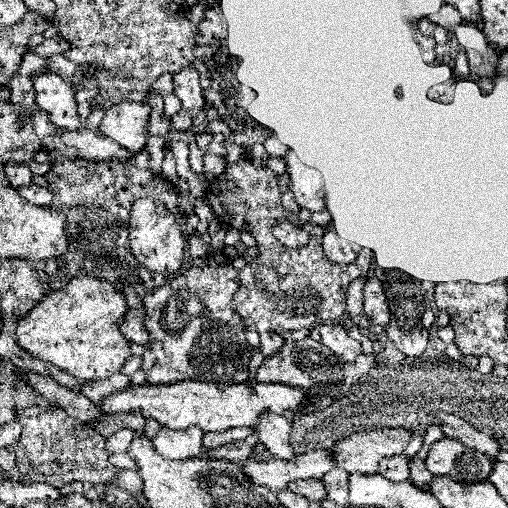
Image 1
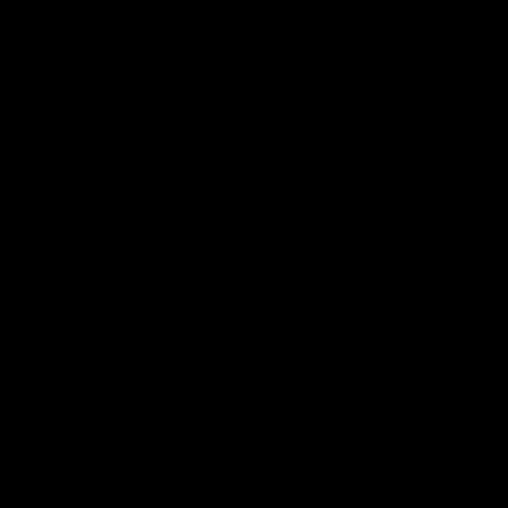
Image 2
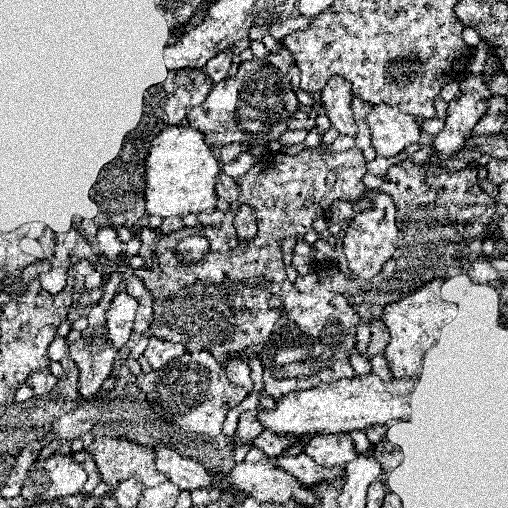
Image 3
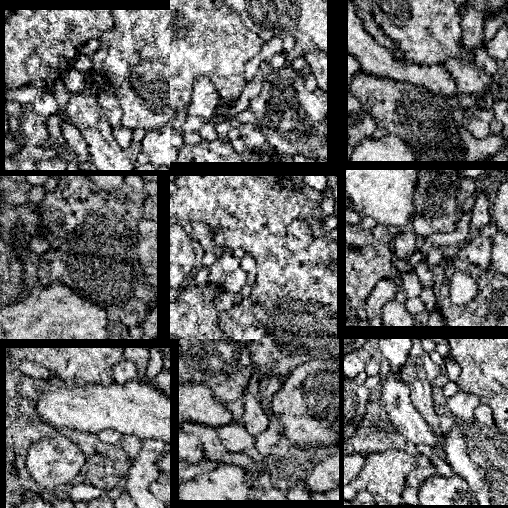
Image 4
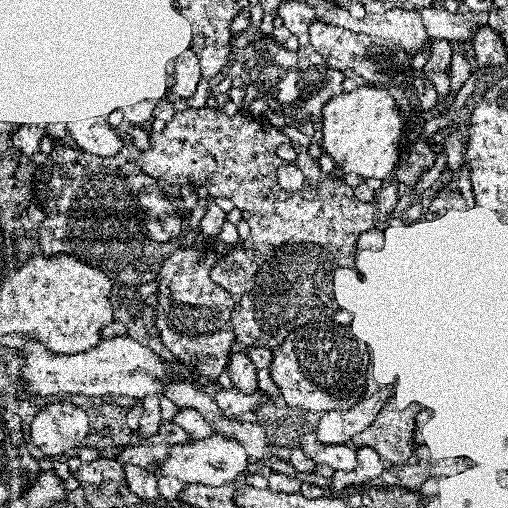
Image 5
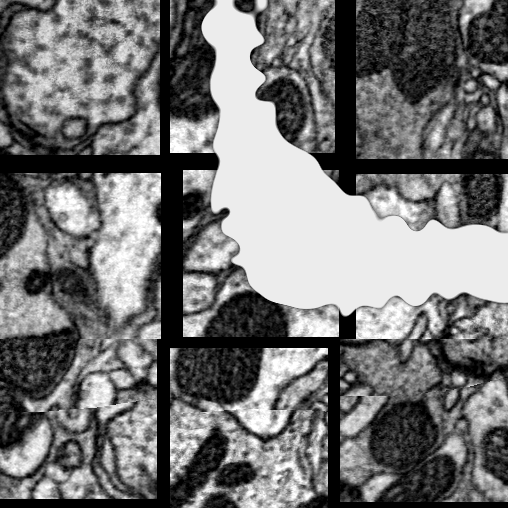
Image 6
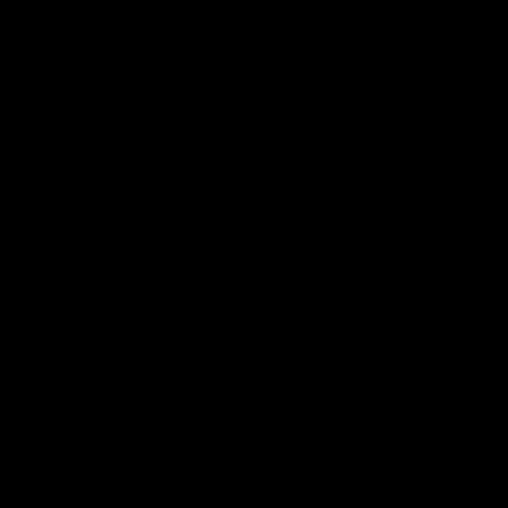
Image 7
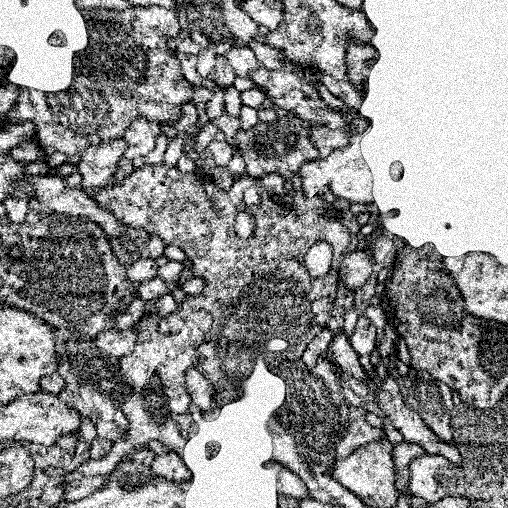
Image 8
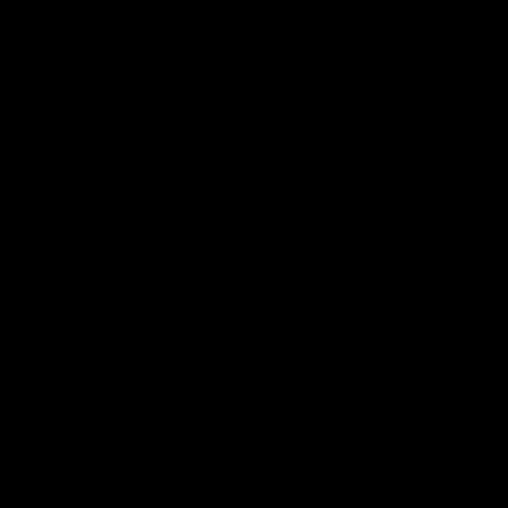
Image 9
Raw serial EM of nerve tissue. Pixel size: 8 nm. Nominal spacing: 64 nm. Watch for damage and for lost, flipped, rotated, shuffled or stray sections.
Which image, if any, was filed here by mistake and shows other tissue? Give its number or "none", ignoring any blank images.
6

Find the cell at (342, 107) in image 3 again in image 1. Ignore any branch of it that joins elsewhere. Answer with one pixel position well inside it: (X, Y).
(187, 85)

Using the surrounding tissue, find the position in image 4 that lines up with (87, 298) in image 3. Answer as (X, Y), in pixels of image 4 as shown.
(430, 306)

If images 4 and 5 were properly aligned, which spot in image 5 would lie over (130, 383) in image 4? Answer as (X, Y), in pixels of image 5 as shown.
(126, 342)

